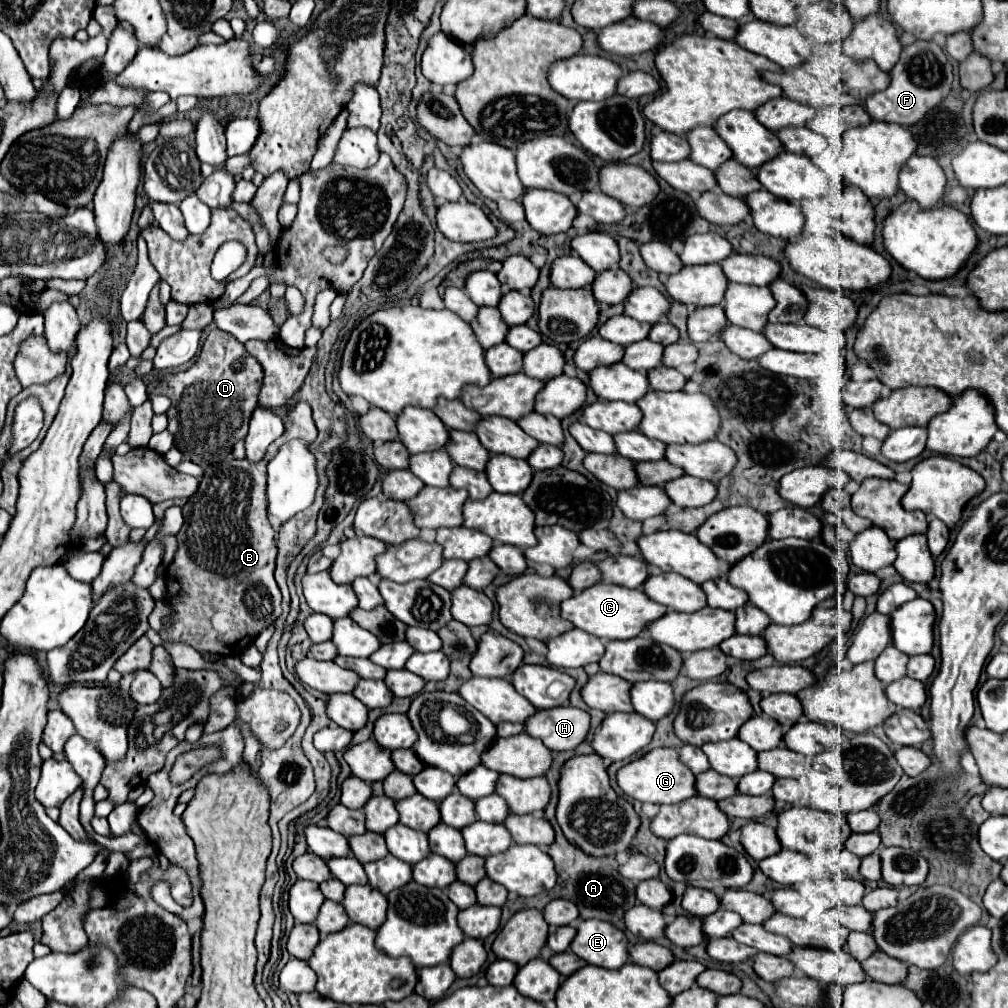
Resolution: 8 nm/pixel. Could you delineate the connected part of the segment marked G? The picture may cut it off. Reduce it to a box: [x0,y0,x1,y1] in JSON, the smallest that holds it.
[617,748,697,804]

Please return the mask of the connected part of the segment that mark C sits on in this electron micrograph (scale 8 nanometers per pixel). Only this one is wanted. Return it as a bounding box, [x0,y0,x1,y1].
[561,584,667,640]

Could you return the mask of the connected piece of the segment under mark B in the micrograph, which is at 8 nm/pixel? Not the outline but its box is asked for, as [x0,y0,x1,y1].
[161,402,317,658]

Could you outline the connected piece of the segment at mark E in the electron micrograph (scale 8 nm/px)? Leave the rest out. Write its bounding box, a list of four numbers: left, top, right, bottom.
[571,920,629,970]

